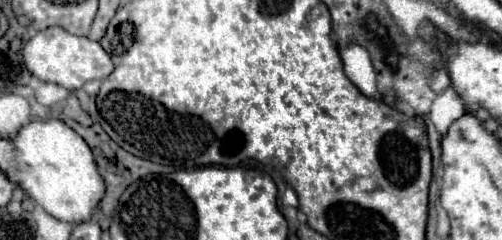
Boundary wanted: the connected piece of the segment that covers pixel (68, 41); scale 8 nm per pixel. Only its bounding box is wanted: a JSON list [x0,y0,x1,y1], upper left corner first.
[23,27,113,91]

